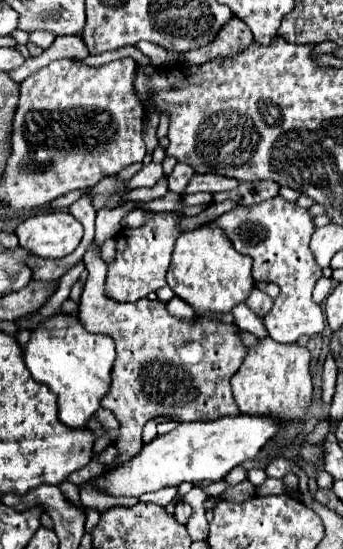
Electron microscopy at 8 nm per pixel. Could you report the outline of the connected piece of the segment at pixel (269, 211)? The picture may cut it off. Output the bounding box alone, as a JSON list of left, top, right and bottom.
[211,196,325,342]

